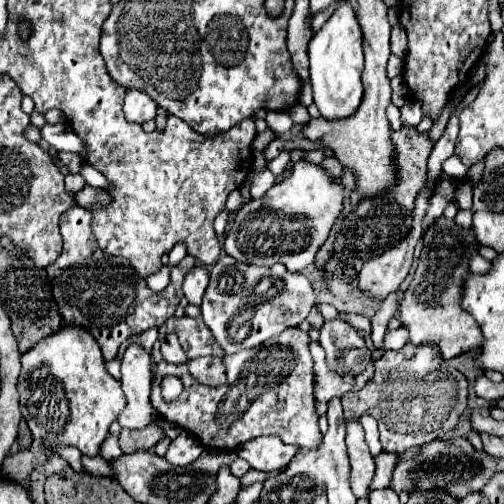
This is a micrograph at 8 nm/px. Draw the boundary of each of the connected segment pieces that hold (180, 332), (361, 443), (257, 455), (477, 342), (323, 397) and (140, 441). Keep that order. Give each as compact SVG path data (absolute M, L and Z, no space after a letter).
M168 318L162 326L160 326L160 334L168 334L168 332L176 332L182 350L186 352L188 360L192 358L200 358L200 356L220 356L222 348L216 344L210 328L206 328L204 320L198 318Z
M360 422L348 424L346 446L348 446L348 454L350 454L350 466L352 466L352 478L350 478L352 492L356 498L368 498L376 466L374 466L374 458L368 450L368 444L364 440L364 430L362 430Z
M260 436L260 438L254 438L246 444L242 444L236 452L254 470L274 472L274 470L286 468L286 464L292 460L292 456L298 452L298 448L284 444L278 436Z
M440 216L426 228L422 240L422 256L400 306L402 326L410 330L410 342L438 344L444 360L482 348L484 334L480 326L462 310L462 286L470 274L470 258L478 254L480 248L474 228L462 228L454 220Z
M310 342L310 354L314 356L314 374L316 374L316 400L328 402L334 396L342 396L354 388L354 376L340 376L338 372L330 372L324 360L322 346L318 342Z
M152 422L142 430L126 430L124 428L118 436L118 444L124 454L132 454L138 450L154 448L160 438L164 438L164 430L156 422Z

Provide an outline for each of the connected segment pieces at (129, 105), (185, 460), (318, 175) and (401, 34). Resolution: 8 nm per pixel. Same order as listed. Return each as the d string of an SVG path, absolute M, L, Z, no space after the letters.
M128 90L126 100L124 100L124 114L130 122L138 122L144 124L148 120L156 118L156 104L150 96L146 96L144 92L138 90Z
M182 430L178 434L178 438L172 440L172 444L170 444L170 448L168 448L164 458L172 466L188 466L202 454L202 450L204 450L204 446L200 444L200 440L194 434Z
M300 160L292 166L292 174L284 178L282 182L274 184L270 192L266 192L260 200L250 200L242 206L242 210L236 214L236 220L232 224L230 234L224 240L224 250L238 262L256 264L256 266L268 266L282 262L290 272L300 272L306 266L314 262L316 252L326 242L334 222L340 218L344 210L344 186L340 182L334 182L334 178L322 168L320 164L312 164L306 160Z
M402 26L392 28L392 54L398 58L406 56L406 32Z

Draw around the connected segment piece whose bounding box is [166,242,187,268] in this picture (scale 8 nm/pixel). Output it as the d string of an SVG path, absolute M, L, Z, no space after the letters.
M179 242L174 246L174 250L170 250L168 252L168 264L166 264L166 268L172 268L172 266L176 266L185 256L187 255L186 247L183 243Z

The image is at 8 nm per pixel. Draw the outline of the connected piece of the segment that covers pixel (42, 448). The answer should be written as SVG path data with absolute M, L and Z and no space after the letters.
M62 326L62 332L46 336L46 340L36 344L30 352L22 354L22 380L18 382L18 392L20 392L20 412L32 432L32 444L28 448L22 448L18 454L4 458L2 474L16 482L28 480L36 468L48 462L50 454L56 454L48 448L48 444L76 446L84 456L98 456L100 446L108 436L110 424L126 408L126 398L122 394L120 380L116 380L104 368L104 358L96 340L84 328L74 326Z

